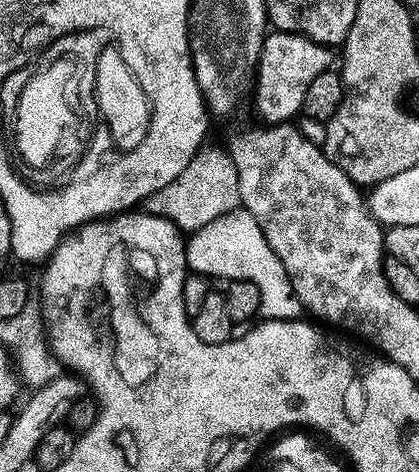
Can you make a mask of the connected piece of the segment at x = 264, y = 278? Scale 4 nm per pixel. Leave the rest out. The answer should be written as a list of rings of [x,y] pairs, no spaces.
[[[245,209],[233,211],[231,215],[220,217],[220,221],[212,221],[212,225],[193,232],[188,239],[186,262],[189,270],[194,273],[207,271],[210,275],[223,275],[226,281],[246,279],[250,283],[255,283],[262,290],[262,298],[269,311],[271,307],[269,315],[271,320],[288,319],[294,321],[299,318],[300,304],[297,297],[294,296],[294,292],[290,289],[290,278],[286,276],[284,265],[280,261],[280,257],[276,257],[272,245],[266,243],[266,238],[256,221],[256,217],[252,217],[249,211]]]

